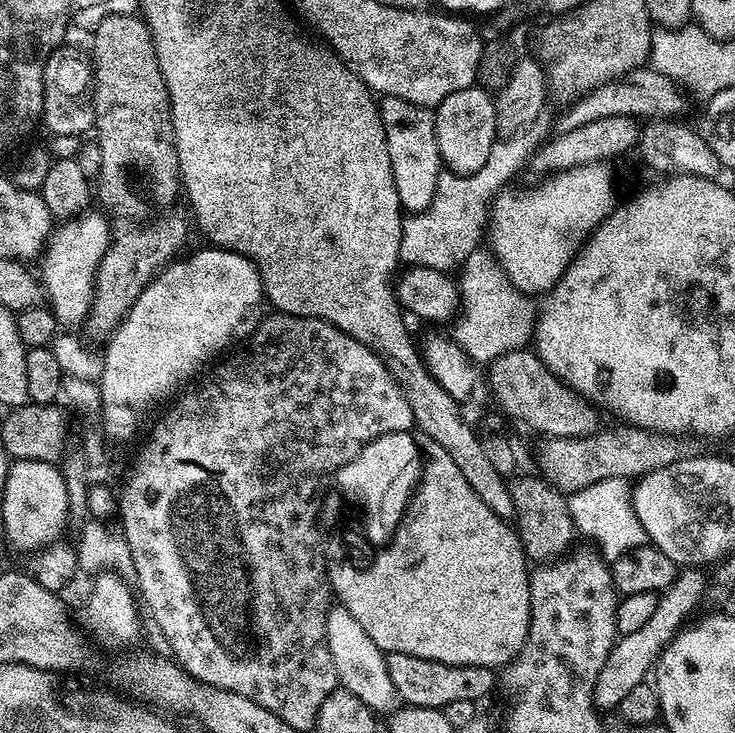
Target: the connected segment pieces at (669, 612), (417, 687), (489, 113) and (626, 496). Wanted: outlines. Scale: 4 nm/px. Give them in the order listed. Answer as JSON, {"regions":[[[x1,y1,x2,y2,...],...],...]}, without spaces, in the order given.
{"regions":[[[679,575,675,583,659,595,658,606,655,607,654,614,650,616,649,621,641,629,617,639,611,654,606,658,605,665,602,666,601,673,598,674,597,682,595,682,592,701,596,705,597,711,617,709,622,699,626,698,636,685,645,681,647,677,645,675,647,672,649,675,664,644,671,641,679,631,683,625,682,620,695,608,701,592,702,584,696,575]],[[397,652,387,653,384,661,397,697,405,705,413,708,443,710,448,703,452,702,467,699,480,702,483,696,490,695,492,687,495,684,497,687,498,684,497,673,486,666,434,662,430,658,414,658,414,654,398,654]],[[479,86,450,94,434,109,436,137,443,167,458,175,468,176,486,165,490,148,498,141,496,135,496,101]],[[606,478,602,482,594,482,594,486,590,486,586,490,578,490,571,493,567,497,567,503,569,516,575,524,575,531,580,534,582,532,586,536,593,536,597,544,595,547,605,561,614,561,622,554,626,554,630,548,637,548,649,543,646,530,642,526,642,522,632,505,632,488,627,480,622,478]]]}

